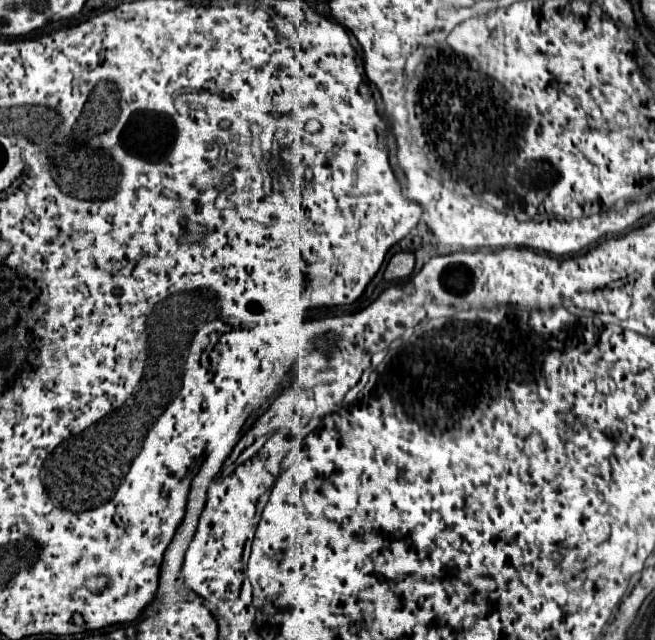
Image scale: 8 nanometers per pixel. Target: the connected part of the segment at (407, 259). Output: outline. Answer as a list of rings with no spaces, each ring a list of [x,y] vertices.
[[[395,253],[395,255],[389,259],[383,277],[385,277],[387,281],[405,279],[405,277],[411,275],[413,265],[415,265],[415,257],[413,257],[413,253]]]

